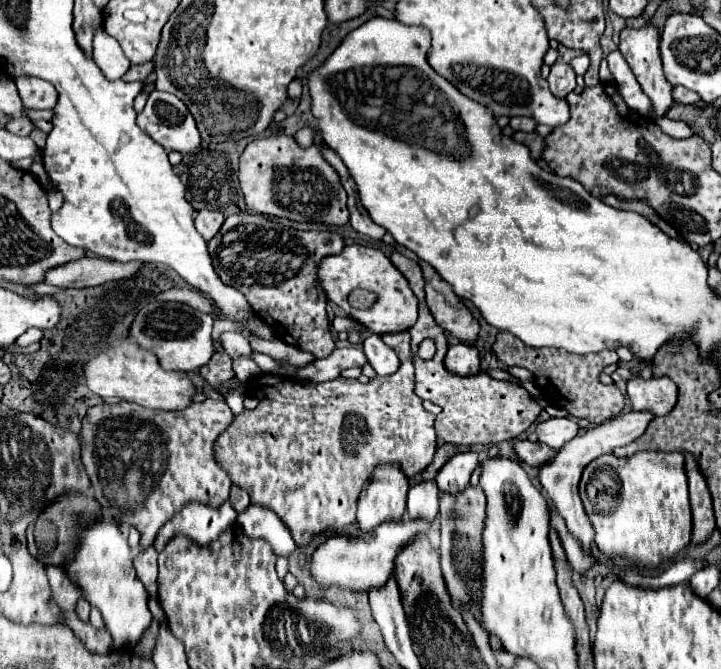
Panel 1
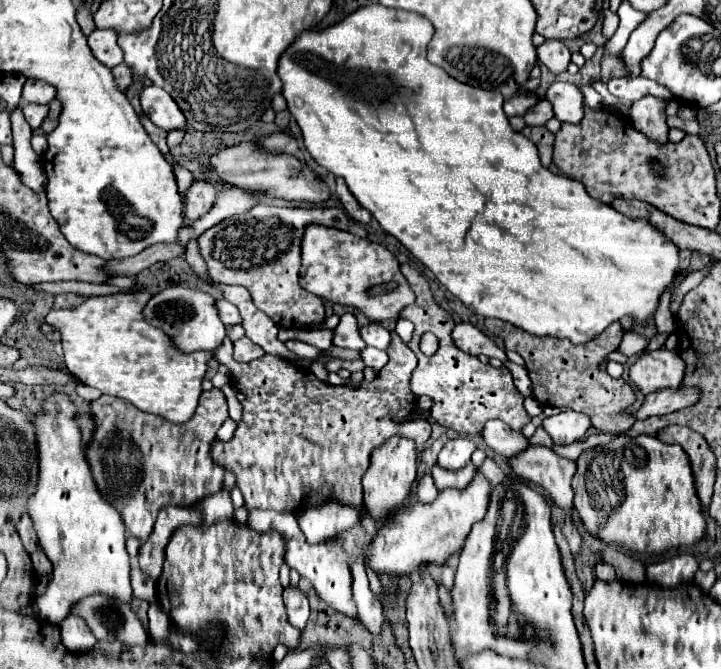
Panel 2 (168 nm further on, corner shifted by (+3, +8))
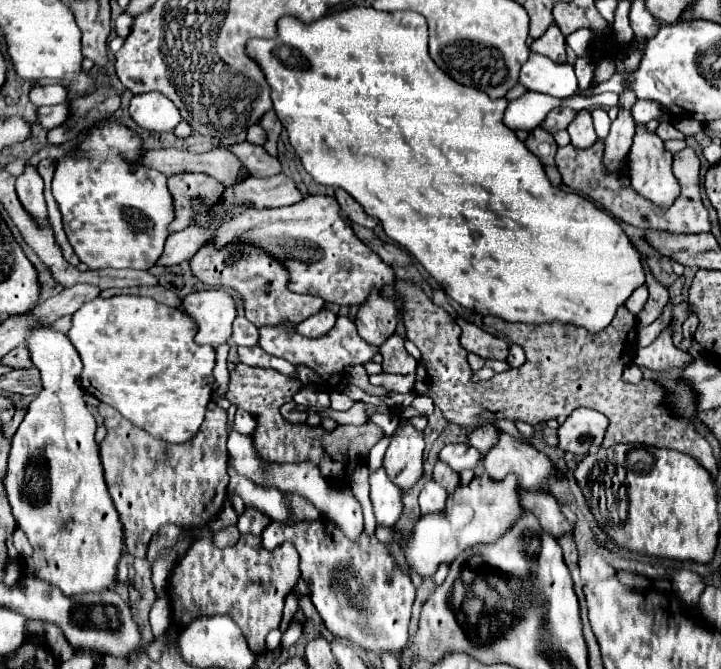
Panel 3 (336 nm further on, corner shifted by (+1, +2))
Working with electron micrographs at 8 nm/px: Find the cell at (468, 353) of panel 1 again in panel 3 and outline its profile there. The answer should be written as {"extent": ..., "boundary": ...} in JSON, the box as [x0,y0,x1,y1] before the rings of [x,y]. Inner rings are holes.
{"extent":[454,317,508,361],"boundary":[[[456,317],[454,321],[456,321],[456,323],[460,325],[460,329],[462,329],[460,343],[462,343],[462,347],[464,347],[466,351],[476,353],[476,355],[480,355],[480,357],[484,357],[484,359],[494,357],[494,359],[504,361],[504,359],[508,357],[508,343],[506,343],[504,339],[486,333],[484,329],[476,327],[474,323],[470,323],[470,321],[462,319],[462,317]]]}

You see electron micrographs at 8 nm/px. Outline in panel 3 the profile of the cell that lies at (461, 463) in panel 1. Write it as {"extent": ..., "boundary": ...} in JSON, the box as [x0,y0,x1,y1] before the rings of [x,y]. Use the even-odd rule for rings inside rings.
{"extent":[440,443,482,473],"boundary":[[[450,443],[440,451],[440,461],[448,463],[456,473],[464,469],[474,469],[480,459],[482,455],[466,443]]]}

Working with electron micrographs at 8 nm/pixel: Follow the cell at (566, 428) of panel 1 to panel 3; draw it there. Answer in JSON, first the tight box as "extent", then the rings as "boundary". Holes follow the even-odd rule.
{"extent":[558,407,608,455],"boundary":[[[580,407],[578,411],[572,411],[570,417],[560,425],[558,447],[574,455],[586,455],[592,445],[600,447],[606,429],[608,419],[602,413],[588,407]]]}

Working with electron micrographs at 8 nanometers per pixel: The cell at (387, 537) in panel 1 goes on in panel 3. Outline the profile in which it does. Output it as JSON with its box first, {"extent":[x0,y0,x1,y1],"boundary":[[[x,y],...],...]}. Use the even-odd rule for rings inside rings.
{"extent":[404,475,526,577],"boundary":[[[510,475],[502,481],[482,479],[478,483],[482,485],[478,487],[480,491],[476,491],[476,497],[472,497],[472,501],[468,501],[466,485],[460,485],[452,495],[448,495],[446,509],[442,513],[422,515],[416,521],[414,535],[410,537],[408,547],[404,551],[410,569],[424,577],[434,575],[442,563],[454,561],[464,549],[474,547],[478,543],[498,541],[498,537],[502,537],[502,533],[506,533],[506,529],[526,511],[524,505],[520,503],[522,485],[518,477]]]}

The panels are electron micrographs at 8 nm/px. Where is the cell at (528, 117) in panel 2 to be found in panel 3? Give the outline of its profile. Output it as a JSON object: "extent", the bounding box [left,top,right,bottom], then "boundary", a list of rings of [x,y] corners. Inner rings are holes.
{"extent":[542,108,576,133],"boundary":[[[570,108],[554,109],[546,115],[542,127],[550,133],[556,133],[556,131],[564,130],[574,120],[576,112]]]}

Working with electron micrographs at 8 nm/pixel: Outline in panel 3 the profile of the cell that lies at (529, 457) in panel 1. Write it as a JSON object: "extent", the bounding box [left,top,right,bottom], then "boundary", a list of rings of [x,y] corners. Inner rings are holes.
{"extent":[468,425,498,453],"boundary":[[[480,425],[472,433],[468,433],[468,443],[480,453],[486,453],[494,445],[494,441],[498,441],[498,429],[494,425]]]}

